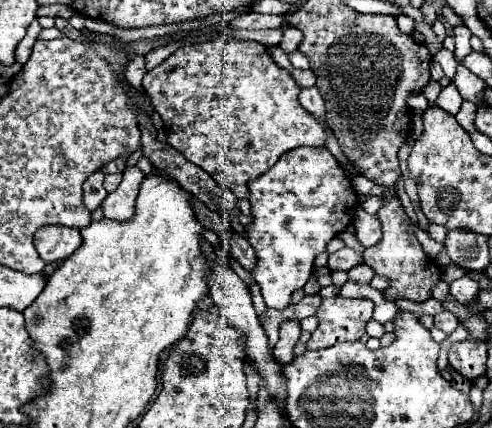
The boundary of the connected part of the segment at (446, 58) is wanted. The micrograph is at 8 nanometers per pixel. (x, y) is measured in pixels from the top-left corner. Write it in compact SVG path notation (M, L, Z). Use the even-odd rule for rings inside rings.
M439 51L439 53L435 55L435 61L439 61L439 63L441 63L441 67L443 67L443 71L445 71L445 75L447 75L449 79L453 79L453 77L455 77L457 61L455 61L455 57L453 57L453 53L451 53L451 51Z

